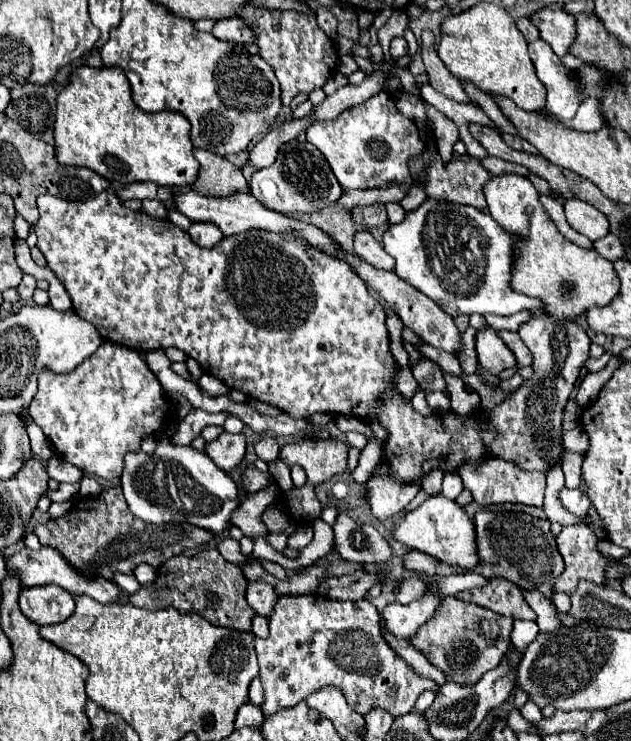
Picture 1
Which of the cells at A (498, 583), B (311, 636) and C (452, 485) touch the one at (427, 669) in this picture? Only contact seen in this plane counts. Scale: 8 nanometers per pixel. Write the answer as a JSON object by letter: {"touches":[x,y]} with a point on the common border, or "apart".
{"A":"apart","B":{"touches":[416,672]},"C":"apart"}

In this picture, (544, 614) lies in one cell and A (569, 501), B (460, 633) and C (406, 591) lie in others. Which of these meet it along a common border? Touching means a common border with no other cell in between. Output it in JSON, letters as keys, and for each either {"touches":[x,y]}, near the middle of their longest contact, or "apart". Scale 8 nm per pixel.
{"A":"apart","B":"apart","C":"apart"}

